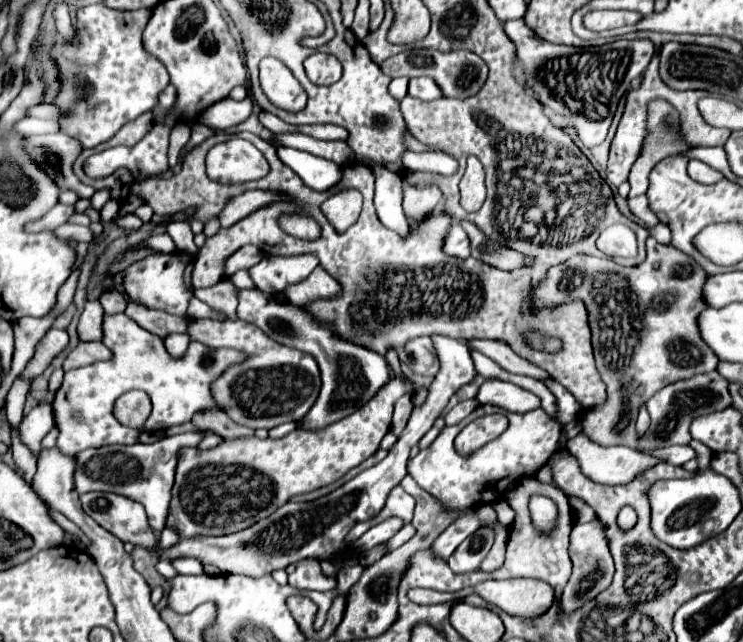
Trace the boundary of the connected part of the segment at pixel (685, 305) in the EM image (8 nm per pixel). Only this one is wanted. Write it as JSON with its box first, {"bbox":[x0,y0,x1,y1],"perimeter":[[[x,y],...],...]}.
{"bbox":[530,238,718,447],"perimeter":[[[654,238],[646,240],[646,261],[636,267],[622,267],[612,259],[600,259],[590,255],[574,255],[566,263],[550,267],[542,285],[532,291],[530,307],[540,309],[556,309],[560,305],[568,305],[580,299],[588,311],[588,325],[592,331],[592,347],[596,357],[596,367],[606,383],[608,399],[600,409],[592,409],[582,417],[584,433],[596,441],[598,445],[628,445],[628,447],[662,447],[664,443],[650,443],[646,439],[638,439],[634,431],[634,423],[642,401],[648,401],[656,389],[680,379],[688,379],[696,373],[712,371],[718,363],[718,357],[700,341],[696,329],[696,317],[702,309],[706,309],[702,301],[702,285],[704,285],[704,269],[696,265],[690,257],[684,257],[672,245],[660,245]]]}

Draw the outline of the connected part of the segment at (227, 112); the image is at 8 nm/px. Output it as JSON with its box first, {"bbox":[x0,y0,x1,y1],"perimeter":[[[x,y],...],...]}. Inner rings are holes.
{"bbox":[202,97,252,129],"perimeter":[[[246,97],[242,101],[234,101],[234,99],[222,99],[220,103],[212,105],[210,109],[206,109],[202,113],[204,125],[214,127],[214,129],[228,129],[232,125],[242,123],[248,115],[252,113],[252,101]]]}

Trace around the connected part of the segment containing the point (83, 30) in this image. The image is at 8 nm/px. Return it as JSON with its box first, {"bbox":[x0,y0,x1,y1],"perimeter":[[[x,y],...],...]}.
{"bbox":[50,3,170,149],"perimeter":[[[102,3],[80,7],[76,11],[74,39],[56,41],[50,47],[60,81],[60,91],[52,103],[66,113],[58,119],[60,133],[78,139],[84,149],[112,139],[124,121],[154,109],[158,93],[170,81],[164,65],[142,47],[142,31],[150,15],[150,9],[114,11]]]}

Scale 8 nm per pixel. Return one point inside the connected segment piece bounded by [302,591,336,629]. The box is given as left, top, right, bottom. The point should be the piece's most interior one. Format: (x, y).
(323, 600)

